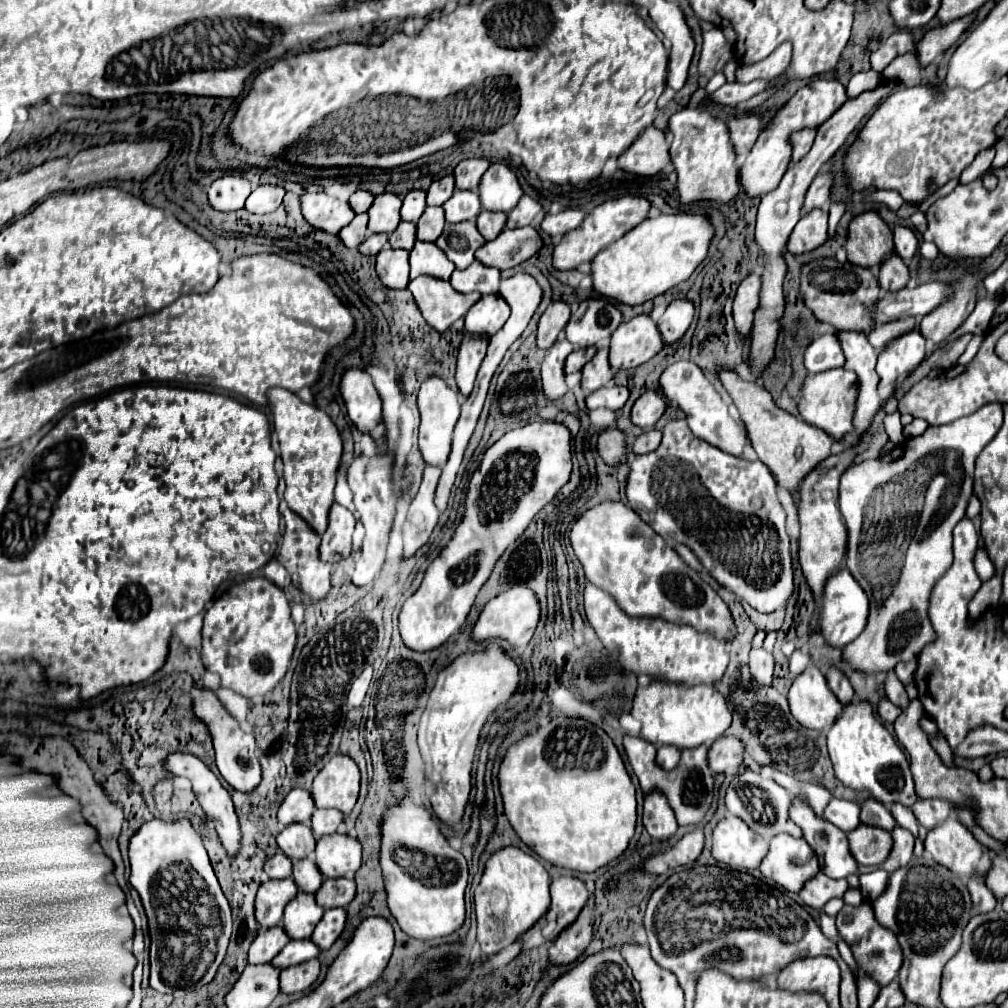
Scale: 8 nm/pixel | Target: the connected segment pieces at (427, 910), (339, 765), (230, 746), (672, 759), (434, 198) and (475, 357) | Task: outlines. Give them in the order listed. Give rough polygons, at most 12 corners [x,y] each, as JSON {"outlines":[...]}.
{"outlines":[[[412,799],[384,817],[388,907],[422,941],[464,925],[468,867]],[[334,755],[316,775],[316,807],[348,815],[360,793],[360,769]],[[210,689],[194,699],[208,725],[220,775],[254,791],[262,767],[254,735],[244,733]],[[672,745],[658,747],[656,765],[674,769],[680,761],[680,751]],[[452,175],[434,181],[428,189],[426,203],[440,207],[454,193]],[[464,333],[456,383],[462,397],[474,387],[486,355],[486,335]]]}

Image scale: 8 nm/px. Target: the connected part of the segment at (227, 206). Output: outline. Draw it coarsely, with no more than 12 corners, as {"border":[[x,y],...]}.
{"border":[[242,177],[216,179],[208,201],[216,211],[244,207],[250,181]]}

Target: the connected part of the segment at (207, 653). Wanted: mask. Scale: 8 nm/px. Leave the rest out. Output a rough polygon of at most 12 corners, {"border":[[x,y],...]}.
{"border":[[262,575],[204,615],[202,663],[220,687],[266,695],[296,627]]}

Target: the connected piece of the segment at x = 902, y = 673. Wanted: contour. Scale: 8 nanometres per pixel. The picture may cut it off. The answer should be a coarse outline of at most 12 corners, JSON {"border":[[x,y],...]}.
{"border":[[902,661],[896,675],[904,685],[914,680],[917,662]]}

